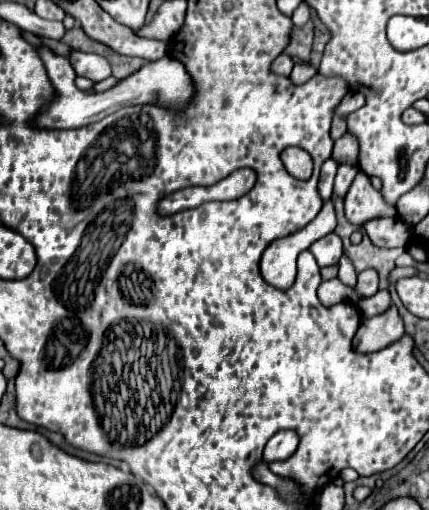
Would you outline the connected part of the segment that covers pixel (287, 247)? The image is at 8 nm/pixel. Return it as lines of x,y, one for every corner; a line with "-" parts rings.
324,206
322,212
314,218
312,224
308,224
306,228
302,228
300,232
286,236
282,240
272,242
260,262
260,270
262,270
262,278
274,286
274,266
280,270
290,270
296,264
296,258
300,252
308,250
310,244
322,236
328,234
328,224
324,220
336,220
334,216
334,206

